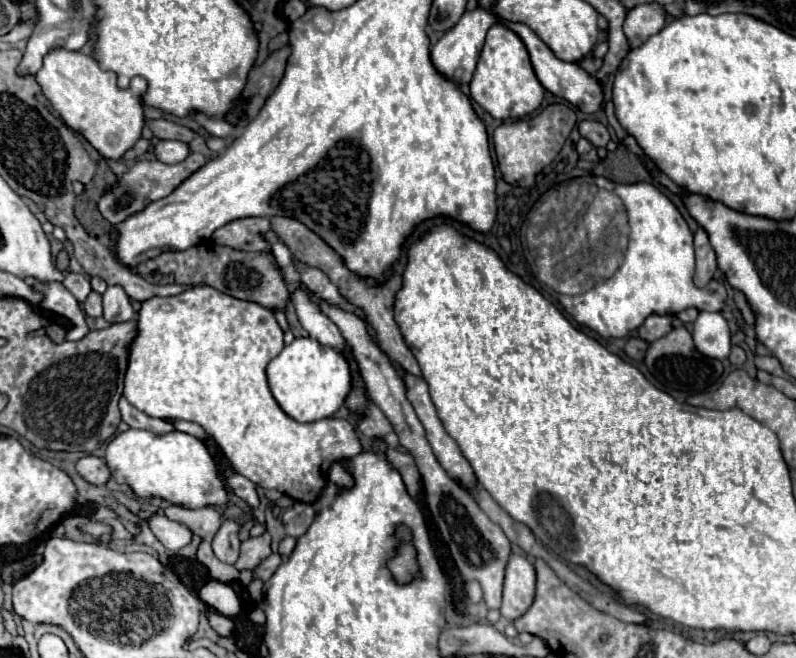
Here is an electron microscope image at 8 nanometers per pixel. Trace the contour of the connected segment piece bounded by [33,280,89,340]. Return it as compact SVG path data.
M35 282L33 288L43 294L41 308L51 310L59 316L65 316L71 320L71 330L67 332L67 340L81 340L89 328L85 324L85 314L81 310L81 304L75 300L75 296L61 284L61 282Z

